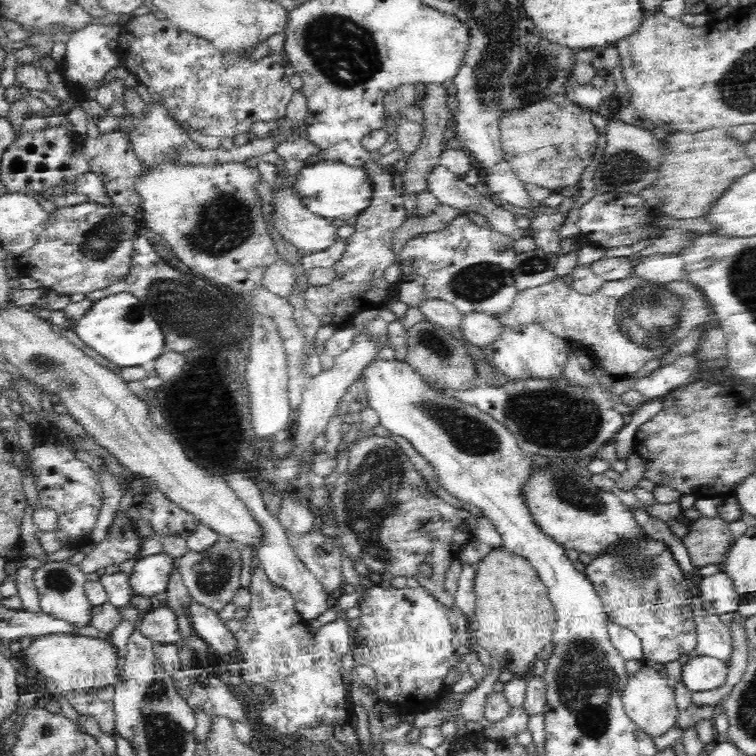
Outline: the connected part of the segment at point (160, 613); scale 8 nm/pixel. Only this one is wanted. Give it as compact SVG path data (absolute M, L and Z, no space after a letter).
M168 606L151 608L141 616L139 631L152 644L170 645L181 640L176 613Z

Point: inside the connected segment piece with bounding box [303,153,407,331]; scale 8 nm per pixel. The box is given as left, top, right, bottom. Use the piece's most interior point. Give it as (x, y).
(359, 285)

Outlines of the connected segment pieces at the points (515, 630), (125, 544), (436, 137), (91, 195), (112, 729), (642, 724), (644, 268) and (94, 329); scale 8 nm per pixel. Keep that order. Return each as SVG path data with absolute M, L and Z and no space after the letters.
M494 548L479 564L475 579L475 611L472 614L478 645L490 653L494 661L504 665L506 672L512 672L516 677L525 677L532 670L536 656L553 642L553 632L556 622L556 609L548 596L548 588L539 578L538 572L531 563L520 556L512 555L506 548Z
M120 508L116 510L106 538L82 560L79 567L88 575L110 565L120 565L126 560L137 560L143 542L144 538L139 536L135 521L128 518L127 512Z
M426 84L424 94L415 100L415 105L422 109L424 120L423 136L420 140L420 148L416 154L412 154L407 160L406 171L402 174L403 194L418 194L428 187L428 179L433 174L434 168L439 166L439 156L444 152L442 140L448 124L448 92L443 84Z
M94 172L78 174L74 180L63 180L61 188L65 190L63 194L80 194L80 196L86 196L88 198L87 202L97 204L97 206L119 208L112 201L112 197L106 192L106 187L104 187L100 176L97 176Z
M106 686L106 688L100 688L100 690L88 692L85 702L85 716L92 716L98 722L98 726L101 728L100 732L110 736L110 738L117 734L113 709L114 695L115 688Z
M645 663L637 672L627 673L624 688L621 688L621 697L629 718L652 738L668 732L668 729L675 726L679 717L680 710L674 701L673 687L668 685L666 678L656 668Z
M656 254L644 257L632 270L633 276L643 278L650 284L678 283L686 280L685 261L681 255Z
M128 292L107 295L93 301L81 320L72 325L84 344L90 346L116 366L144 366L149 368L159 354L165 351L164 333L143 302Z

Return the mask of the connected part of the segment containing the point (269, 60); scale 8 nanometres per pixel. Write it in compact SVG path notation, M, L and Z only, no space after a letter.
M153 10L136 13L122 28L124 33L116 38L119 43L116 49L117 59L134 79L149 89L155 100L166 105L178 121L186 122L188 128L193 131L218 138L236 138L248 134L258 120L270 122L284 117L288 104L293 102L295 91L284 74L283 65L280 65L273 55L268 55L258 62L236 55L224 56L216 51L212 44L180 31L170 24L168 19L158 20L153 15Z

